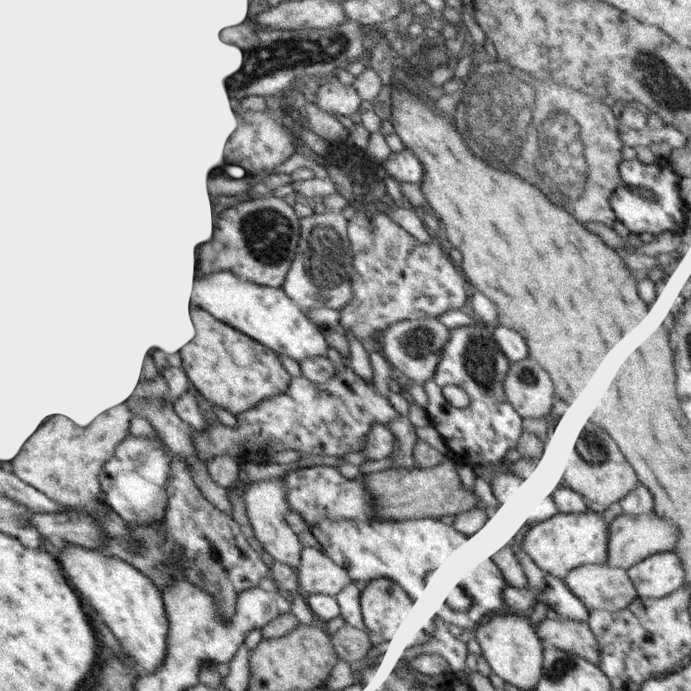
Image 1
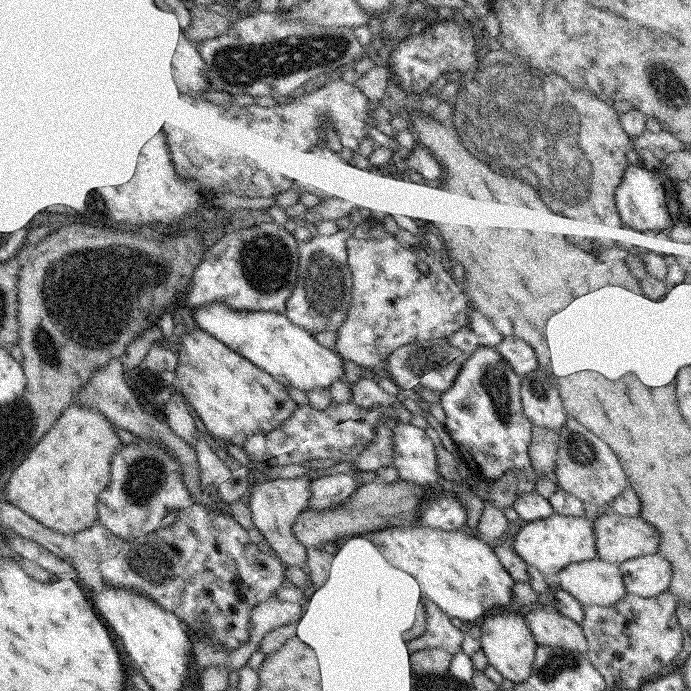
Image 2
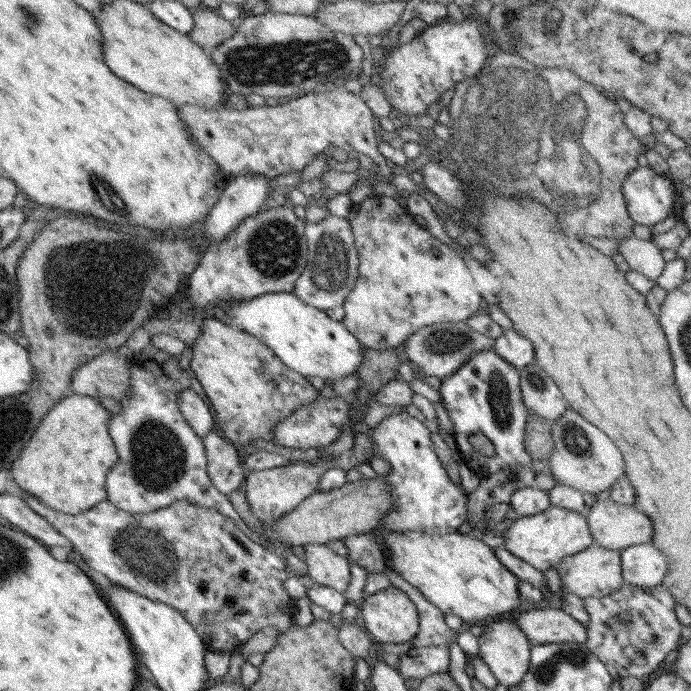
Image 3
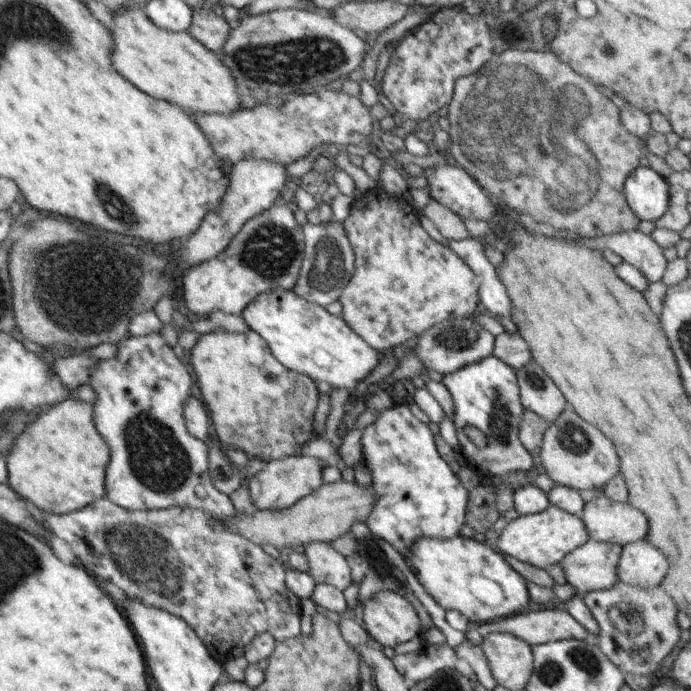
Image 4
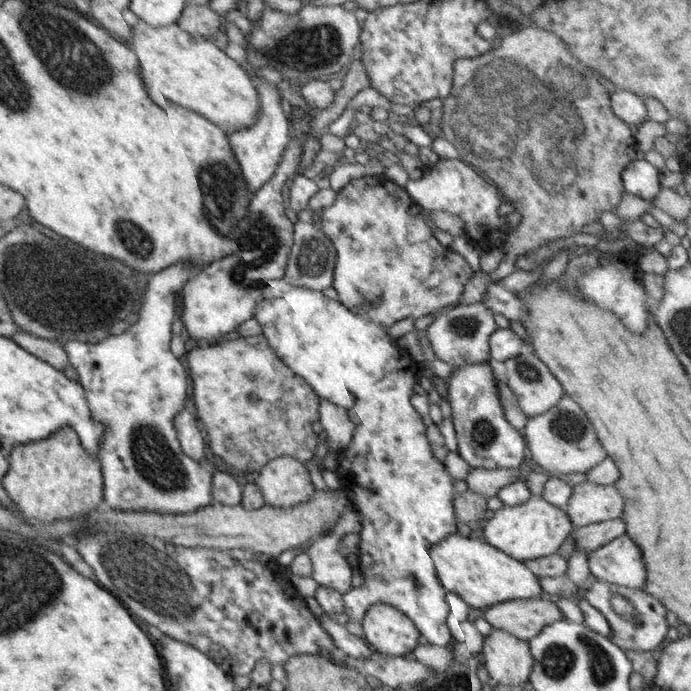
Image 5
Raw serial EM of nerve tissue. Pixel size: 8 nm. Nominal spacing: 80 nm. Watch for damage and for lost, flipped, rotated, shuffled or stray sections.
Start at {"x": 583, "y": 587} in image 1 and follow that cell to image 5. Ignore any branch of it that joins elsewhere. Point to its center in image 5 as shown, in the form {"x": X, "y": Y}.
{"x": 589, "y": 538}

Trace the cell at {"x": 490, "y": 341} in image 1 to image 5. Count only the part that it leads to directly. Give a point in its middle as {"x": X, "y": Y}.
{"x": 486, "y": 439}

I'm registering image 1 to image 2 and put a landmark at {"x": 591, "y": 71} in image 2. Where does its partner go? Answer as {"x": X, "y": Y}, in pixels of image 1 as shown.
{"x": 589, "y": 68}

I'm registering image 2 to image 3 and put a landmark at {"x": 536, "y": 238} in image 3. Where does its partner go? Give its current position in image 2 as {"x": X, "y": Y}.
{"x": 526, "y": 250}

